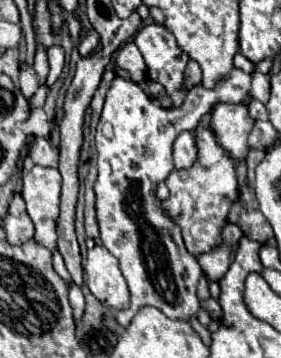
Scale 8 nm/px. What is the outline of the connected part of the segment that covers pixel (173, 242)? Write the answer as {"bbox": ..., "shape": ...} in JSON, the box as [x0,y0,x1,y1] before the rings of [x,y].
{"bbox":[96,69,250,327],"shape":[[[232,69],[224,79],[220,79],[212,89],[204,89],[202,85],[196,85],[188,91],[188,97],[180,107],[174,107],[170,111],[150,103],[148,95],[132,81],[126,81],[122,77],[116,77],[112,87],[108,89],[106,103],[100,115],[100,123],[96,127],[96,147],[98,147],[98,181],[96,181],[96,211],[98,211],[98,223],[100,223],[100,239],[104,247],[120,261],[122,275],[126,277],[128,291],[130,291],[130,307],[116,311],[116,321],[126,327],[130,319],[138,313],[138,307],[152,305],[160,309],[170,319],[182,319],[190,321],[198,315],[200,299],[196,295],[198,281],[202,275],[202,269],[198,267],[198,259],[190,255],[184,247],[182,235],[176,229],[176,225],[162,213],[160,201],[154,197],[154,189],[160,181],[164,181],[172,165],[172,143],[174,139],[186,131],[196,129],[200,119],[214,107],[216,103],[236,103],[244,105],[248,103],[250,95],[250,73],[242,69]]]}

